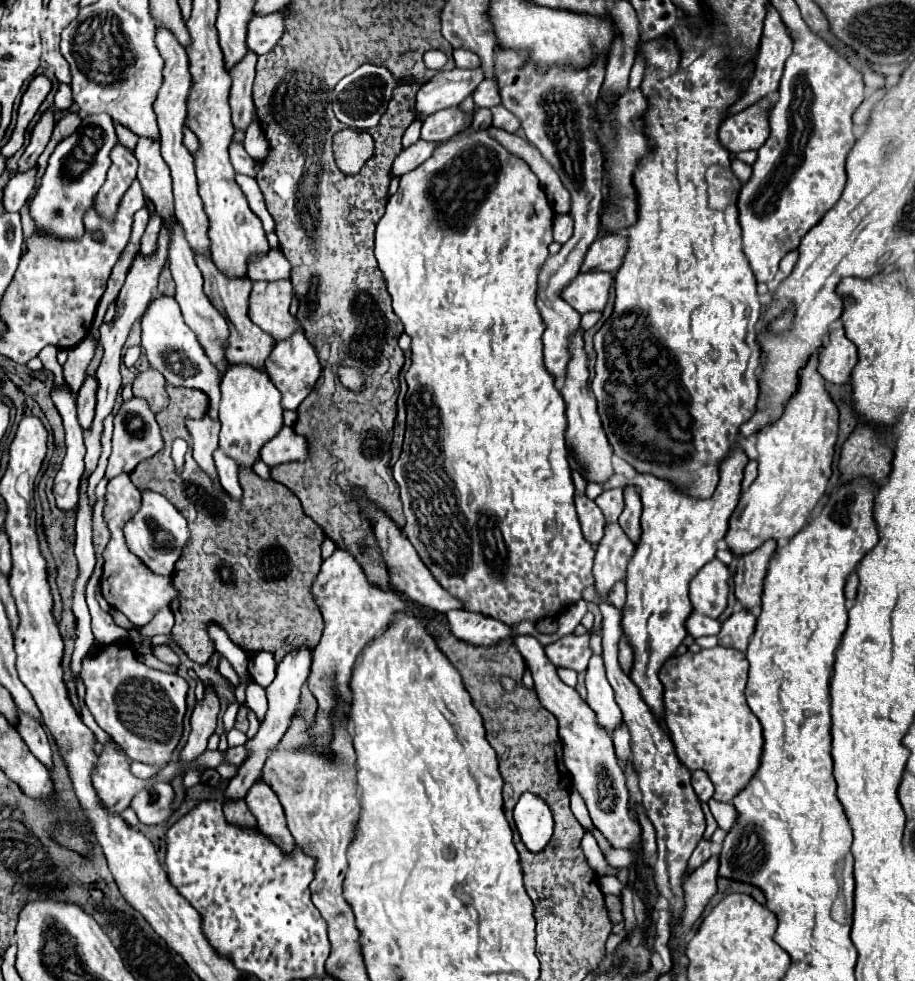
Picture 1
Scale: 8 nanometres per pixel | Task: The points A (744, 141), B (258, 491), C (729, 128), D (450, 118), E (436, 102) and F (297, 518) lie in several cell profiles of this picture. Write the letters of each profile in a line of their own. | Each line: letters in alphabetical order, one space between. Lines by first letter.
A C
B F
D
E

